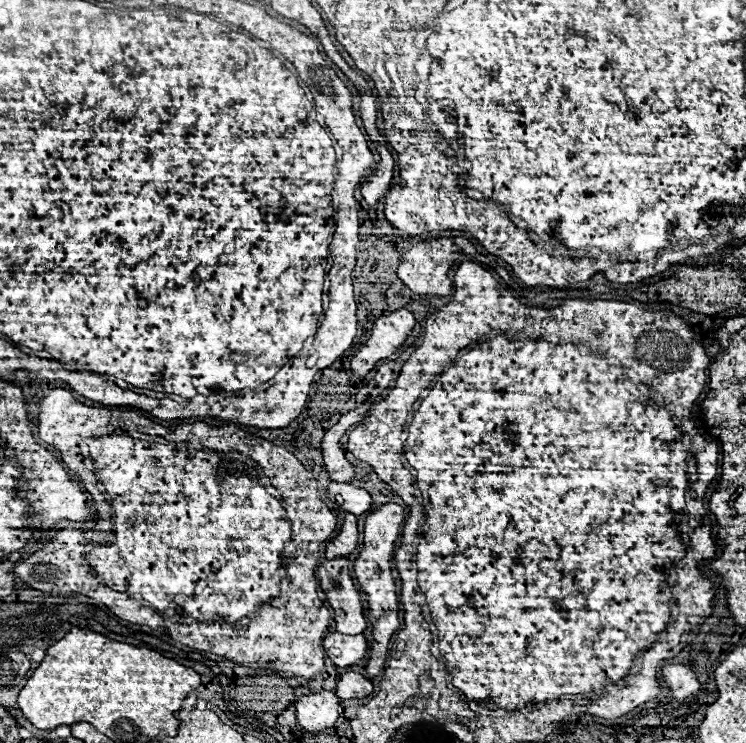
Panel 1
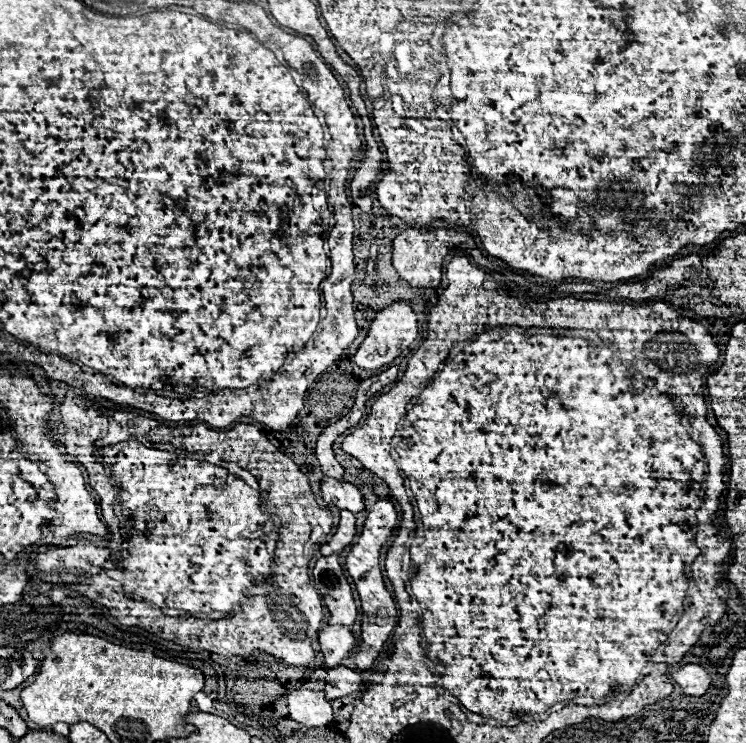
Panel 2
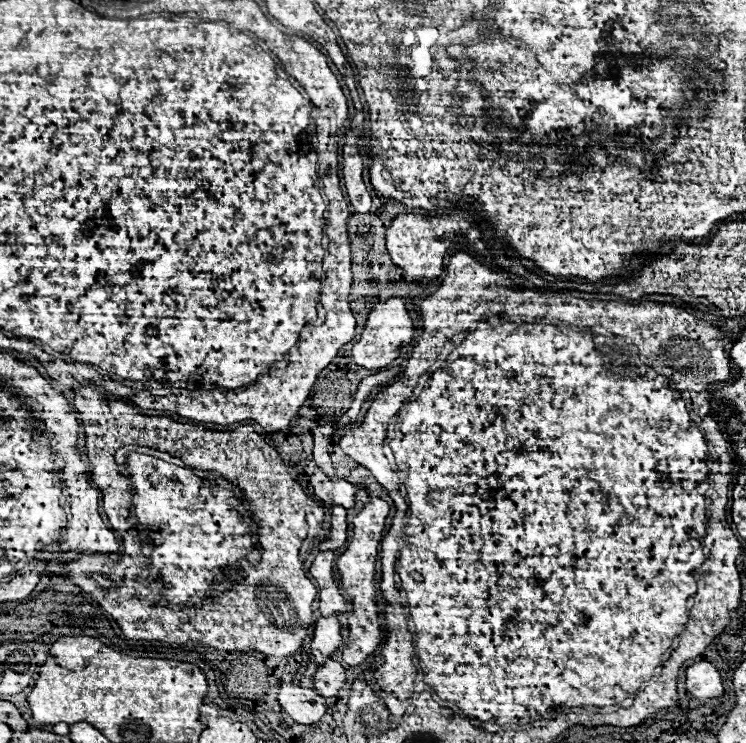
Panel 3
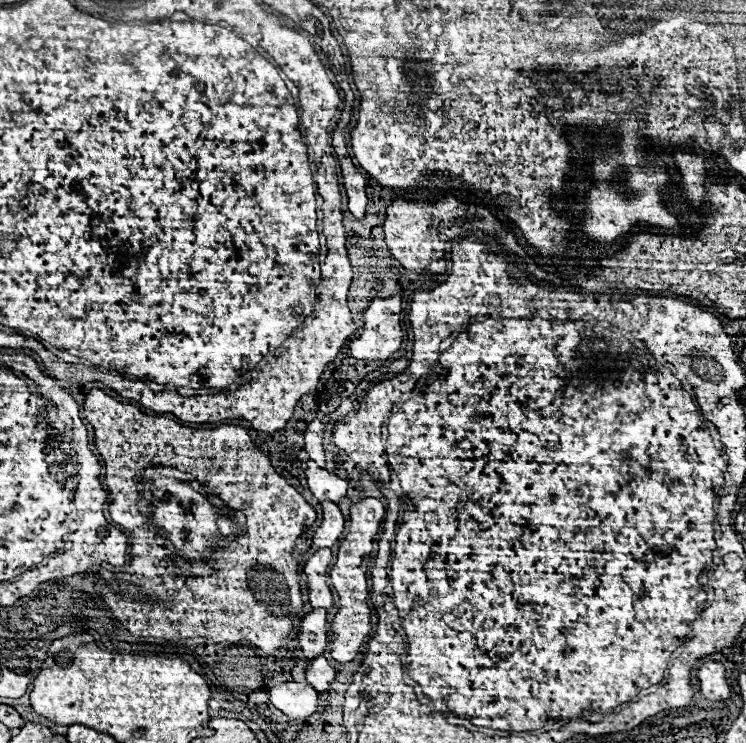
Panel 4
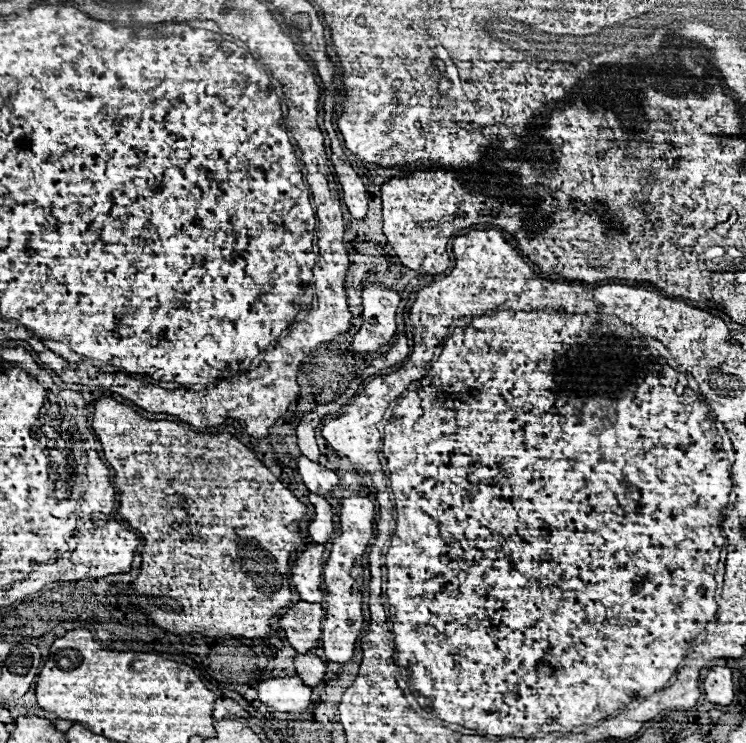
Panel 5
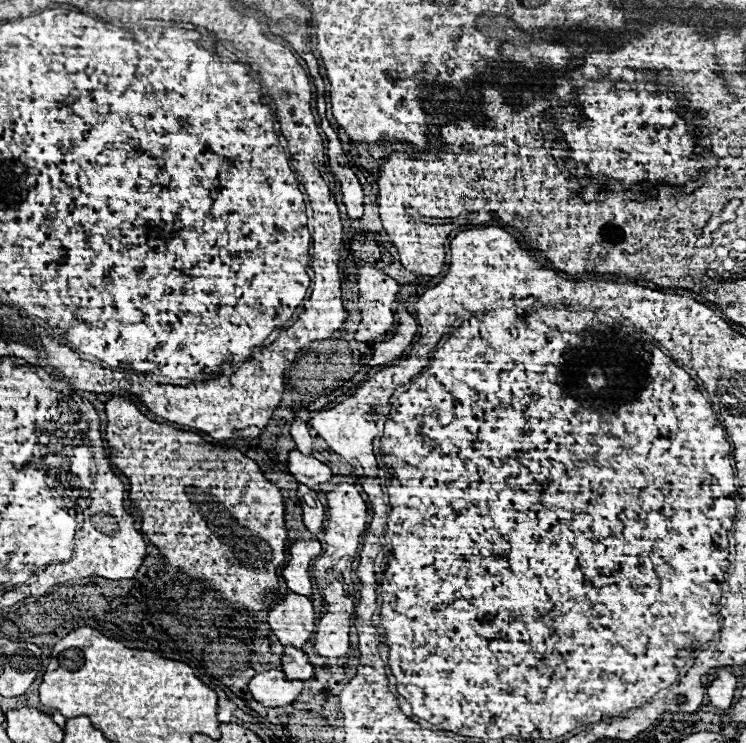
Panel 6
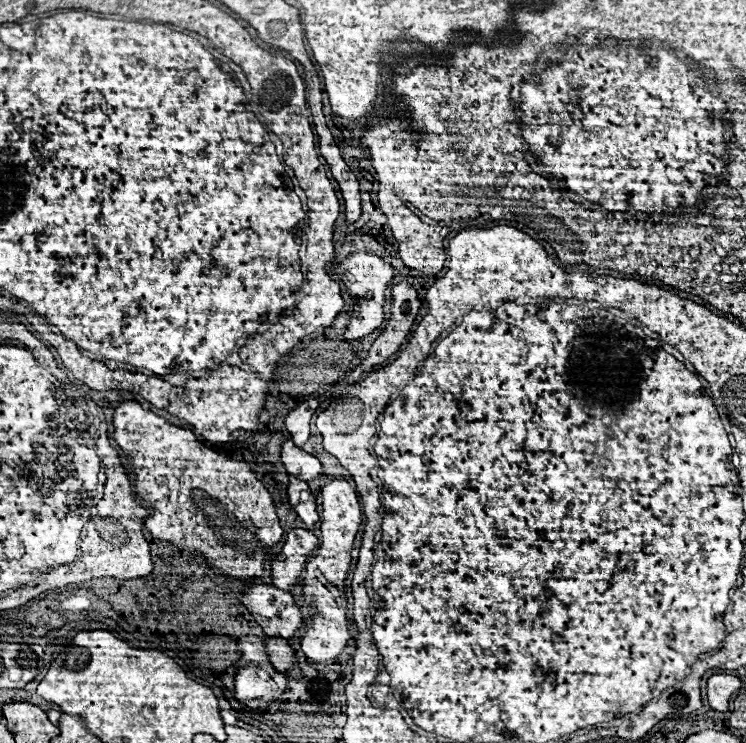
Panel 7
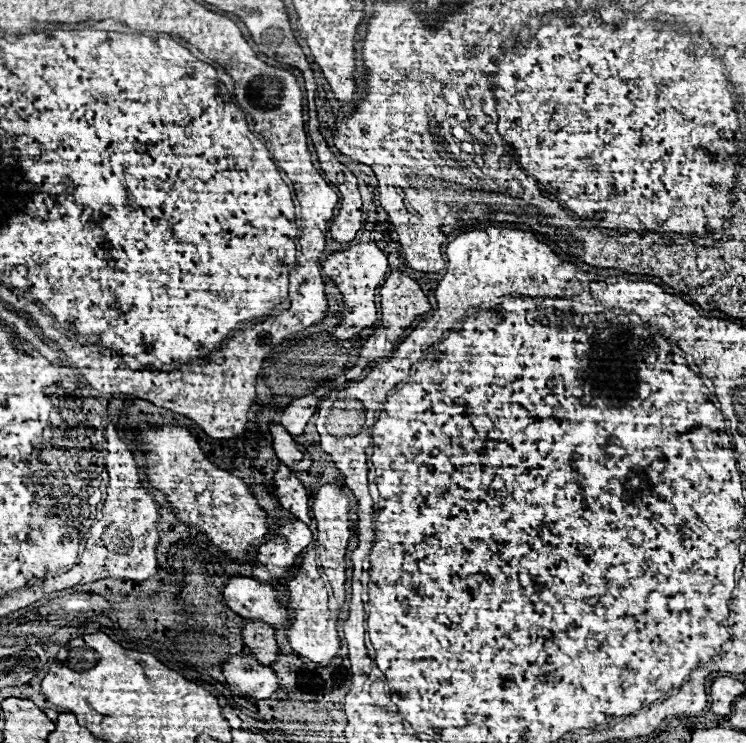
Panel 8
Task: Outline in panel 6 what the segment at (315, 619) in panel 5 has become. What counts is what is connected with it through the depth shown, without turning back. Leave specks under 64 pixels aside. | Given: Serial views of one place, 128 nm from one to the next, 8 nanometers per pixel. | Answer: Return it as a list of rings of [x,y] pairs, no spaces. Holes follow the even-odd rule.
[[[286,592],[280,600],[272,602],[270,610],[268,610],[268,626],[270,630],[276,634],[276,638],[286,646],[286,644],[292,644],[296,648],[302,648],[310,634],[314,632],[314,608],[312,608],[312,602],[306,598],[306,596],[300,596],[300,594],[294,594],[294,592]]]

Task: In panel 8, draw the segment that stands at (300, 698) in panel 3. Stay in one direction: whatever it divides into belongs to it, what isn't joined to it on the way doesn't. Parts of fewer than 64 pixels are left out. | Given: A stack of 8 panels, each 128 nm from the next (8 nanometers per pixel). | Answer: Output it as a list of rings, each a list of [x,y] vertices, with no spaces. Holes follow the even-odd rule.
[[[234,654],[222,664],[222,672],[230,691],[250,700],[266,700],[278,690],[272,668],[258,664],[254,656]]]

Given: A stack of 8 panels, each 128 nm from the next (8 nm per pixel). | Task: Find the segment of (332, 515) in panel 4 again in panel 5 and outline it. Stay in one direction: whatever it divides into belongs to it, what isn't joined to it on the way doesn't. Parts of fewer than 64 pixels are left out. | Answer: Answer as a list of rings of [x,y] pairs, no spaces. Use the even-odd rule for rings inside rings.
[[[308,492],[308,500],[312,504],[312,518],[308,524],[310,536],[314,538],[316,544],[326,544],[328,538],[334,534],[334,524],[332,524],[332,506],[326,502],[326,498]]]

